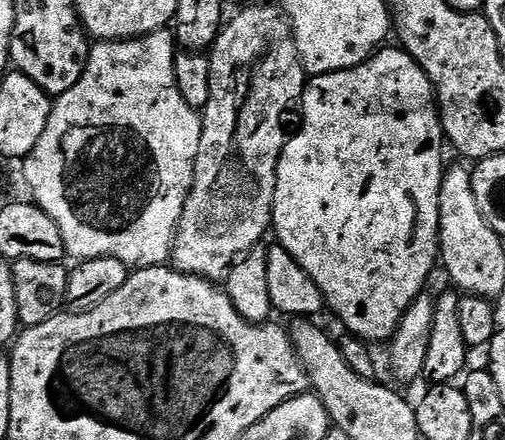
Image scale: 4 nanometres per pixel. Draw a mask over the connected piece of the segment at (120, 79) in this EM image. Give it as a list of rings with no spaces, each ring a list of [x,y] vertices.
[[[169,29],[122,42],[95,41],[80,80],[53,99],[48,128],[25,158],[24,166],[33,201],[56,220],[71,259],[115,258],[134,270],[171,261],[174,233],[194,183],[202,135],[201,113],[184,104],[184,96],[176,88],[175,53]]]

